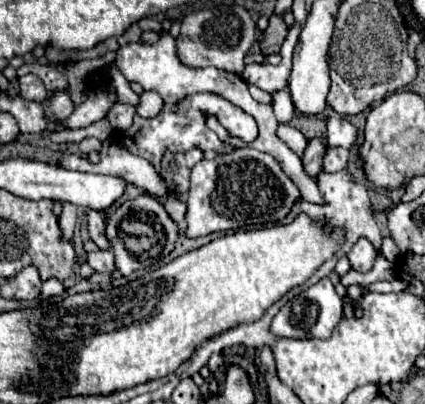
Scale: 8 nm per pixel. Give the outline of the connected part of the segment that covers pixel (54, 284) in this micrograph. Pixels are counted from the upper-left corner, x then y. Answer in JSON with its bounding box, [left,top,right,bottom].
[40,279,64,299]

